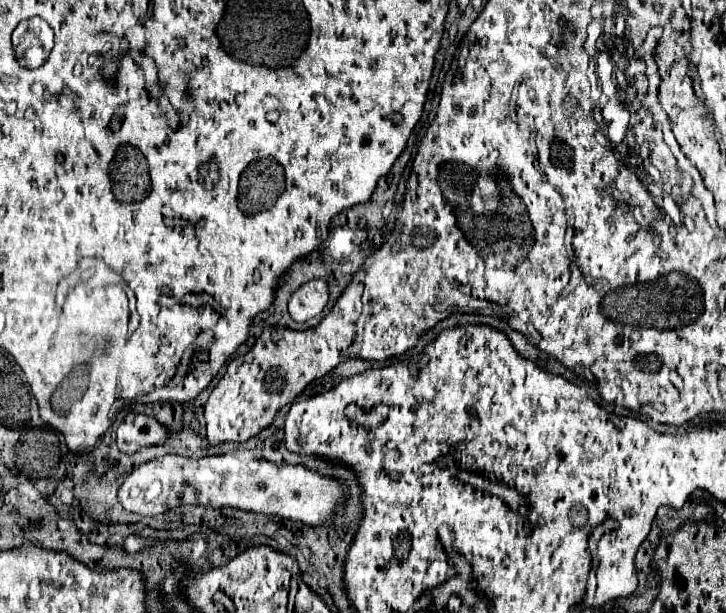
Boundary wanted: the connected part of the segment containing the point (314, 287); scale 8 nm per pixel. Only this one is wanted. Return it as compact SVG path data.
M313 278L299 286L289 300L289 314L295 322L305 322L323 312L329 300L329 284L323 278Z

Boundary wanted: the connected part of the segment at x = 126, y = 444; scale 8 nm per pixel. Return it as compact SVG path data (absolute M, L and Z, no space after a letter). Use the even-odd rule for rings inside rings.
M125 414L117 428L117 446L121 452L133 454L145 446L159 446L169 440L169 430L153 416Z

